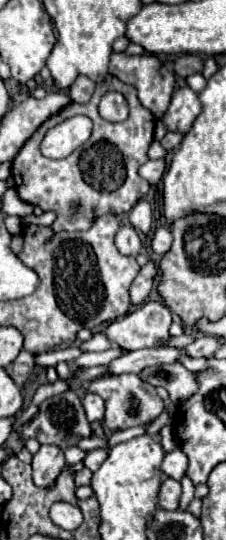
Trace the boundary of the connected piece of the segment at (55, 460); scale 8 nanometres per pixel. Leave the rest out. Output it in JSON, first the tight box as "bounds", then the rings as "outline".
{"bounds":[32,445,66,487],"outline":[[[42,445],[40,451],[32,459],[32,469],[34,469],[34,483],[38,487],[46,487],[52,483],[60,471],[66,467],[64,451],[56,445]]]}

